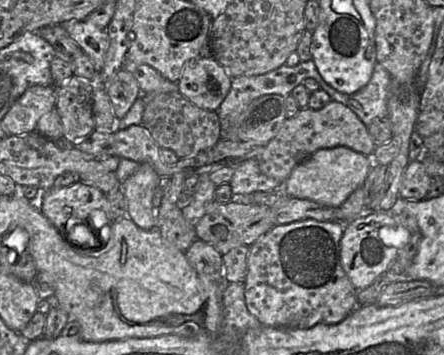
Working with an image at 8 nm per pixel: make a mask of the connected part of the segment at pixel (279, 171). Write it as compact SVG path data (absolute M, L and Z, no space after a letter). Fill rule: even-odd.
M330 100L319 110L302 108L294 117L286 118L257 160L264 175L284 183L292 170L317 150L337 146L345 146L364 155L372 155L376 147L360 118L346 105Z

